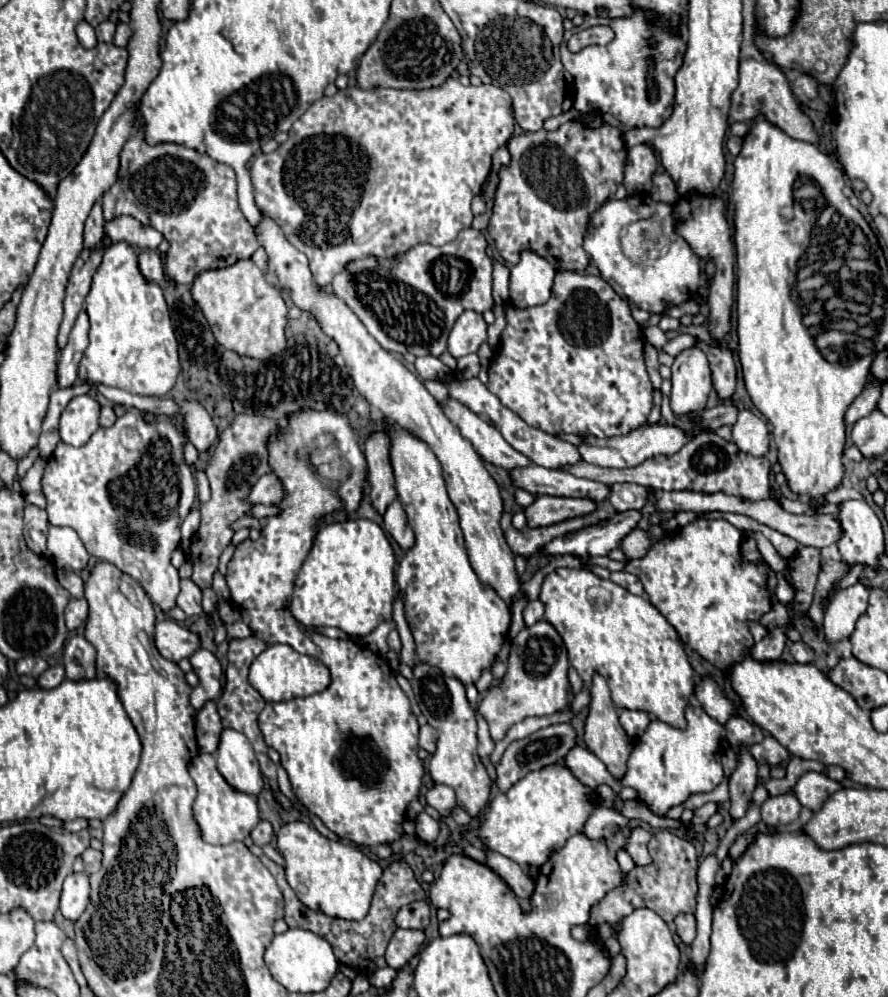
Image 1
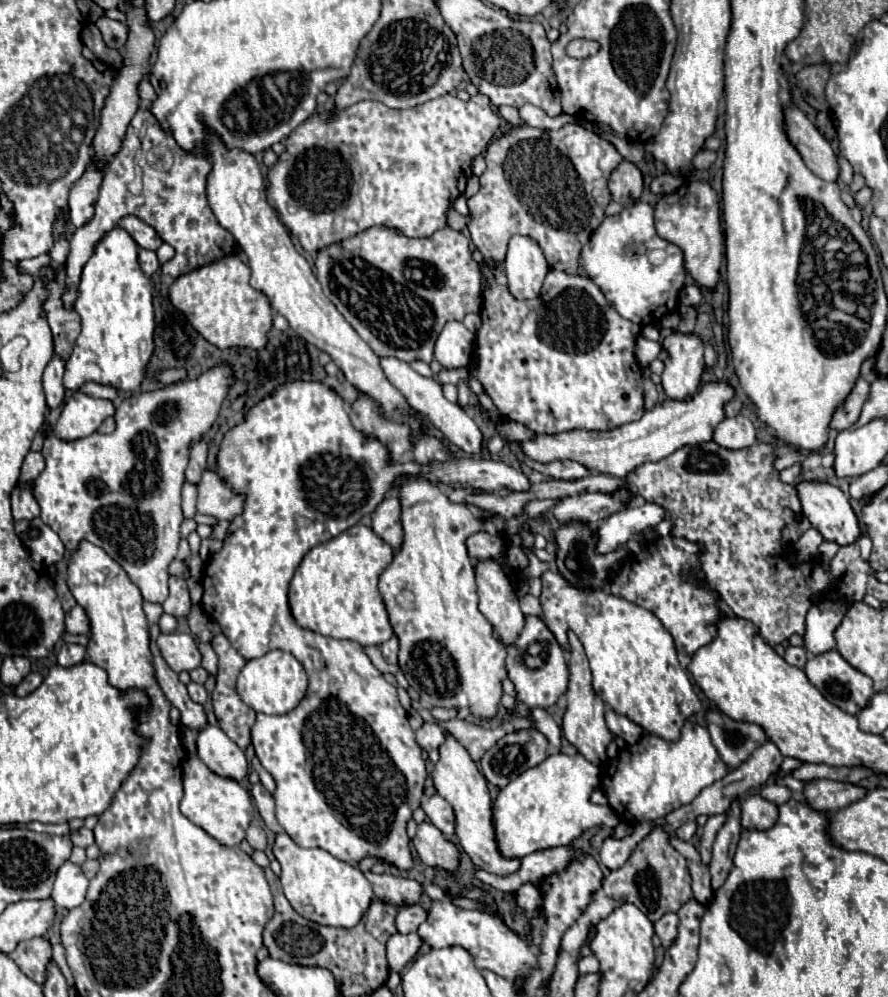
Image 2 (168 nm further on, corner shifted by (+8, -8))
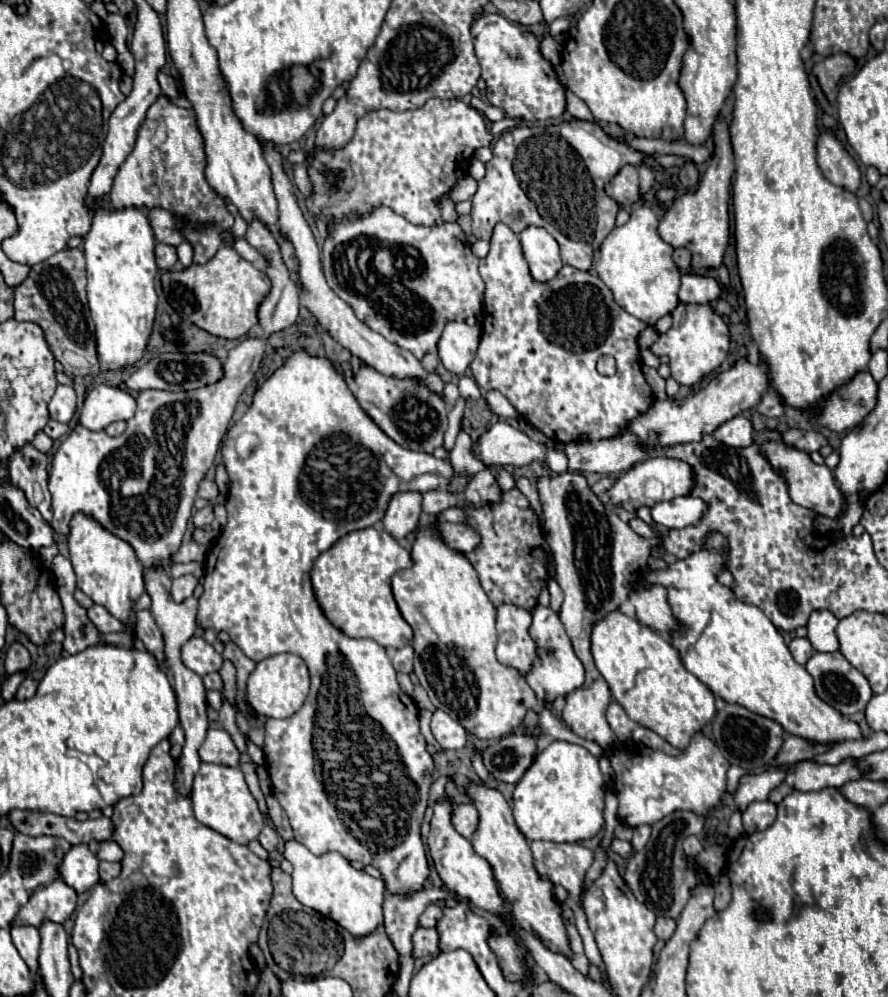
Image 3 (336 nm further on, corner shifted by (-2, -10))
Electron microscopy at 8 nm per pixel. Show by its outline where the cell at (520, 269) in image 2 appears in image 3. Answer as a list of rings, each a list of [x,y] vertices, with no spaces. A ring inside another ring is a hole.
[[[527,226],[525,230],[521,230],[519,238],[533,278],[539,282],[553,280],[563,266],[557,240],[539,226]]]

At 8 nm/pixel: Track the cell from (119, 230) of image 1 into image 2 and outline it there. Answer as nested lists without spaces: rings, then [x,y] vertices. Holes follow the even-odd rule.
[[[125,216],[119,220],[117,224],[119,228],[123,228],[125,232],[129,232],[129,236],[137,242],[139,248],[145,248],[145,250],[157,250],[163,240],[159,240],[159,236],[155,234],[153,228],[149,228],[147,224],[143,224],[139,218],[135,216]]]

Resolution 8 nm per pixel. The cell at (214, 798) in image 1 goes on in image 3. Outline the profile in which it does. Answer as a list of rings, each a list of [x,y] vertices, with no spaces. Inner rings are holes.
[[[201,764],[201,770],[195,774],[193,782],[193,808],[195,808],[195,818],[213,828],[215,832],[223,834],[225,838],[237,842],[237,844],[247,844],[255,840],[263,828],[263,814],[257,808],[257,802],[253,794],[249,792],[243,772],[239,768],[231,766],[217,766],[217,764]]]

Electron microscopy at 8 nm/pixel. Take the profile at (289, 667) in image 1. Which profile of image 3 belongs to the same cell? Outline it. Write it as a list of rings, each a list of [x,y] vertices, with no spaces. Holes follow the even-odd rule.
[[[275,654],[257,662],[247,680],[247,698],[255,712],[267,718],[289,718],[295,714],[309,694],[309,672],[297,654]]]

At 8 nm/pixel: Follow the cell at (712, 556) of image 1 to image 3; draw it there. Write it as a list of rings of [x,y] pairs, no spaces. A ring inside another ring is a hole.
[[[653,586],[643,592],[633,590],[629,594],[629,600],[635,606],[639,620],[643,624],[651,626],[653,630],[657,630],[661,634],[669,634],[677,628],[677,622],[671,614],[667,598],[665,598],[665,590],[661,586]]]

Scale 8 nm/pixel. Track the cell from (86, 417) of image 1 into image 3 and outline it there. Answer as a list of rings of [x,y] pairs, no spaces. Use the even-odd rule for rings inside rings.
[[[99,384],[89,390],[79,414],[79,422],[89,430],[105,430],[111,422],[129,420],[135,414],[135,398],[117,386]]]

